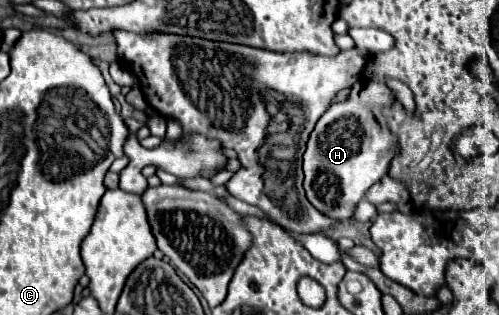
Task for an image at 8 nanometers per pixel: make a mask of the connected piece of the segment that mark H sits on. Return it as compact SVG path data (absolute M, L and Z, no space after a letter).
M358 82L352 86L350 100L330 106L310 134L308 148L304 152L304 190L312 206L334 220L350 218L364 192L388 170L396 152L396 138L380 128L366 108L376 104L386 106L390 100L392 90L384 88L384 84Z

